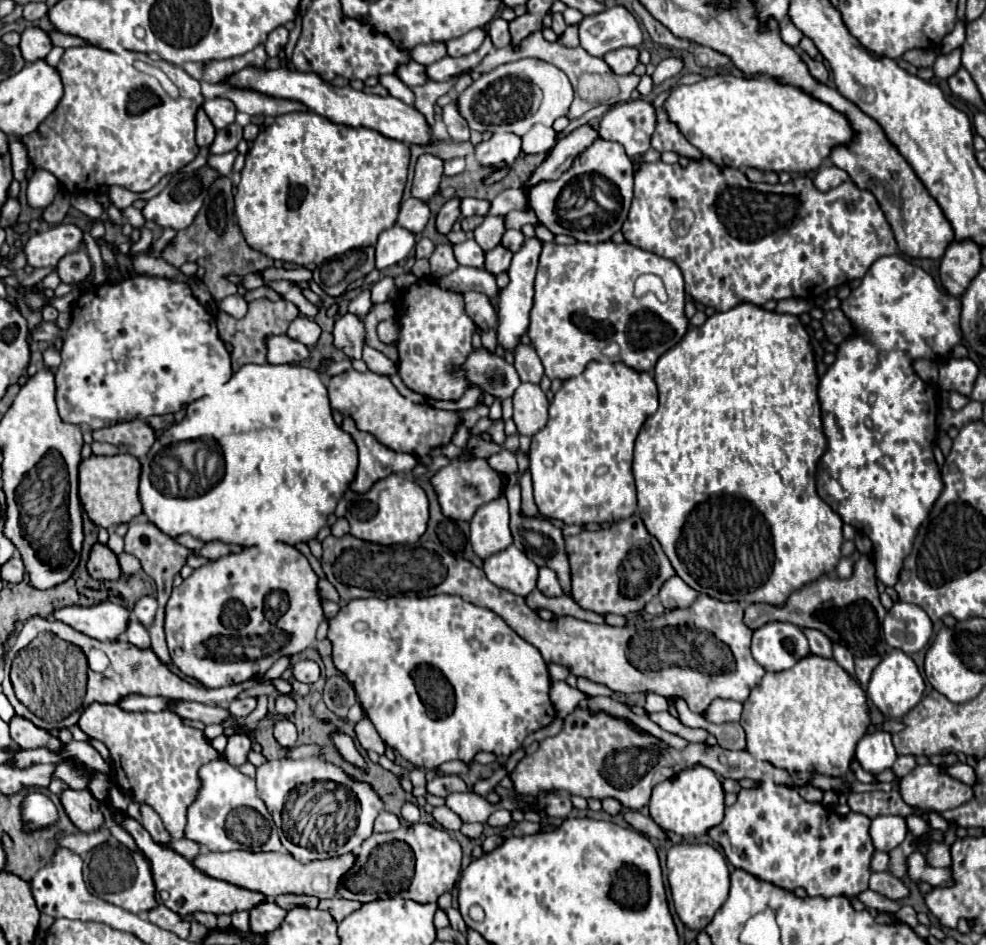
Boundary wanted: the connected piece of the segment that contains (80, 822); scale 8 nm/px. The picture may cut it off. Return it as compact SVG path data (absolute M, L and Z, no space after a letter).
M65 789L61 793L61 805L79 831L97 831L103 825L101 803L91 795L89 789Z

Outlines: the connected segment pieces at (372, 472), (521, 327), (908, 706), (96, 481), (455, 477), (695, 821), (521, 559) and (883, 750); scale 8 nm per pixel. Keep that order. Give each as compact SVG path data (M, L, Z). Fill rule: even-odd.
M345 417L341 427L343 427L343 431L347 431L353 437L353 441L359 447L359 469L355 473L355 479L349 485L351 491L363 493L377 479L387 477L389 473L411 471L417 465L417 457L391 451L391 449L383 447L371 433L359 431L351 417Z
M537 237L525 239L523 247L513 255L511 267L509 267L509 279L511 283L501 291L501 299L499 299L499 343L505 349L513 349L519 343L519 337L527 331L527 323L529 323L529 311L531 311L531 299L533 299L533 279L535 279L535 271L537 271L537 263L539 263L539 255L541 255L541 241Z
M891 649L883 657L883 661L875 667L875 671L871 675L871 681L865 689L867 689L869 701L875 707L879 707L879 711L883 715L887 715L891 719L901 719L903 715L907 715L921 701L925 683L923 683L923 677L919 675L917 665L913 663L913 659L909 655L905 655L903 651L899 651L899 649Z
M117 453L113 457L91 455L79 465L79 501L97 527L115 527L119 523L131 521L141 513L141 503L137 495L141 465L133 455Z
M453 459L451 465L443 467L433 479L431 479L435 491L437 491L437 497L439 497L439 503L441 503L441 509L447 517L451 519L461 519L461 521L469 521L471 515L475 513L475 507L495 499L495 495L501 495L503 493L503 477L493 471L485 459L469 459L469 461L461 461L461 459Z
M695 765L687 771L677 773L673 779L667 779L659 785L653 787L653 795L649 801L649 811L653 821L661 827L661 829L669 829L681 837L699 837L703 833L707 833L709 827L715 827L723 821L723 787L719 777L703 767L703 765Z
M515 545L483 561L483 571L491 583L517 595L529 595L537 585L537 565Z
M889 731L865 733L857 743L857 761L869 773L879 773L883 769L893 767L897 759L897 751L893 747L893 739Z

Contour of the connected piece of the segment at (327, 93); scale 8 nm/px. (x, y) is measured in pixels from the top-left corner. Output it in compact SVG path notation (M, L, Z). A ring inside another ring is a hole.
M247 67L231 75L229 83L235 87L243 87L243 89L255 89L271 97L301 101L313 113L319 113L333 123L351 125L351 127L369 127L369 129L379 131L383 137L389 137L389 139L395 139L407 145L411 143L429 145L433 141L433 133L431 133L427 119L413 105L405 105L401 99L395 99L391 95L379 97L379 95L367 95L363 91L355 91L351 87L335 87L323 81L315 73L301 73L301 71L289 71L289 69L263 71L259 67Z

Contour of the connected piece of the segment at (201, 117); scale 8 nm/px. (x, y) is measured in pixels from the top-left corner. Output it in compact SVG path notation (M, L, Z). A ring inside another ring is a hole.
M199 109L197 111L197 145L199 147L209 147L215 139L215 133L217 133L217 129L209 121L209 117L205 115L203 109Z

